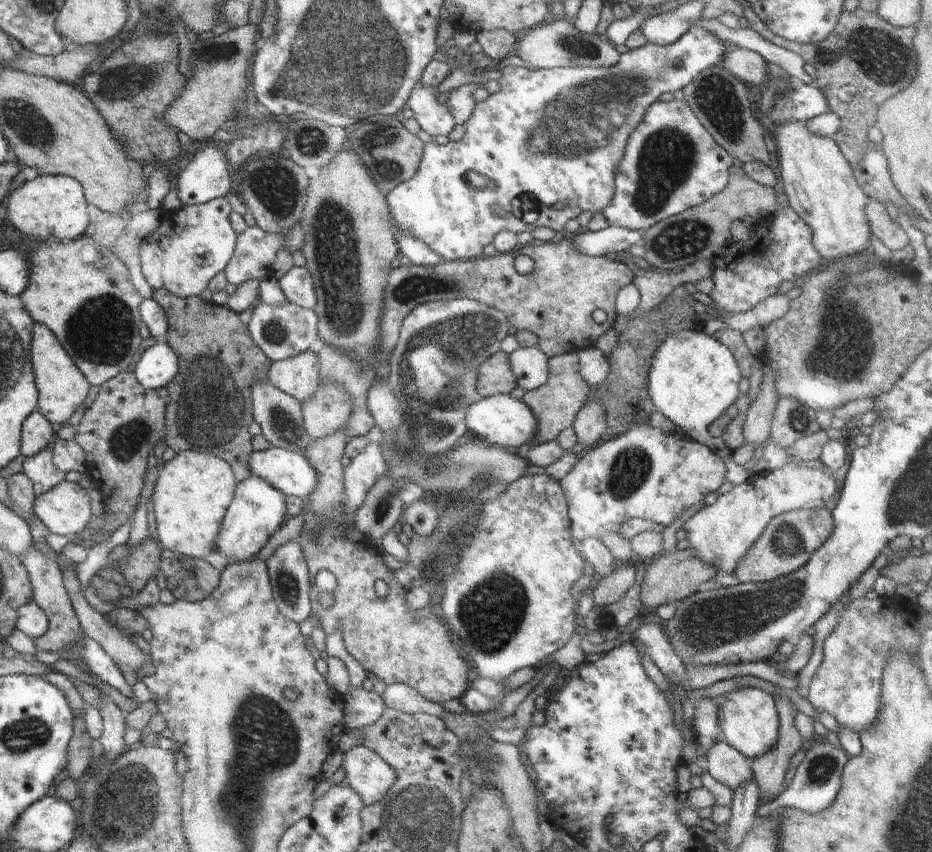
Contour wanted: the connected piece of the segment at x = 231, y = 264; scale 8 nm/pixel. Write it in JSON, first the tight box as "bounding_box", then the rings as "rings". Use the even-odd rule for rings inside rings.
{"bounding_box":[223,221,305,287],"rings":[[[296,221],[289,229],[282,232],[265,231],[258,225],[248,227],[242,234],[237,235],[235,251],[223,270],[228,284],[237,287],[247,280],[264,278],[268,276],[269,268],[280,251],[288,251],[291,255],[300,252],[305,243],[305,232]]]}

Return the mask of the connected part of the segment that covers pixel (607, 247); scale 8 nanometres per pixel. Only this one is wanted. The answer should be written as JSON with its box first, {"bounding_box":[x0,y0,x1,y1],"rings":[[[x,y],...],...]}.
{"bounding_box":[570,225,643,257],"rings":[[[612,225],[599,231],[579,232],[570,239],[576,250],[591,257],[605,256],[628,250],[633,244],[641,244],[643,232],[613,227]]]}

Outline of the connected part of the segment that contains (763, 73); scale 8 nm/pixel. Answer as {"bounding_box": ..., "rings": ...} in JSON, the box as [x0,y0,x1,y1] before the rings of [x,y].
{"bounding_box":[721,47,770,89],"rings":[[[728,47],[721,64],[743,80],[750,89],[754,89],[757,85],[764,85],[769,79],[770,63],[767,63],[767,60],[756,51]]]}

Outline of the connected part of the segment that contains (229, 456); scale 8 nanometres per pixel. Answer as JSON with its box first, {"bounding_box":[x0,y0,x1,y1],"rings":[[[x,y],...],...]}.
{"bounding_box":[152,289,271,482],"rings":[[[156,289],[152,298],[164,309],[169,327],[166,342],[178,356],[176,376],[169,382],[169,401],[165,418],[165,438],[175,452],[206,451],[220,456],[233,470],[237,482],[251,474],[250,458],[252,436],[246,426],[252,423],[251,390],[255,384],[269,382],[271,360],[254,344],[248,327],[240,320],[239,314],[226,306],[204,301],[200,296],[179,297],[166,289]]]}

